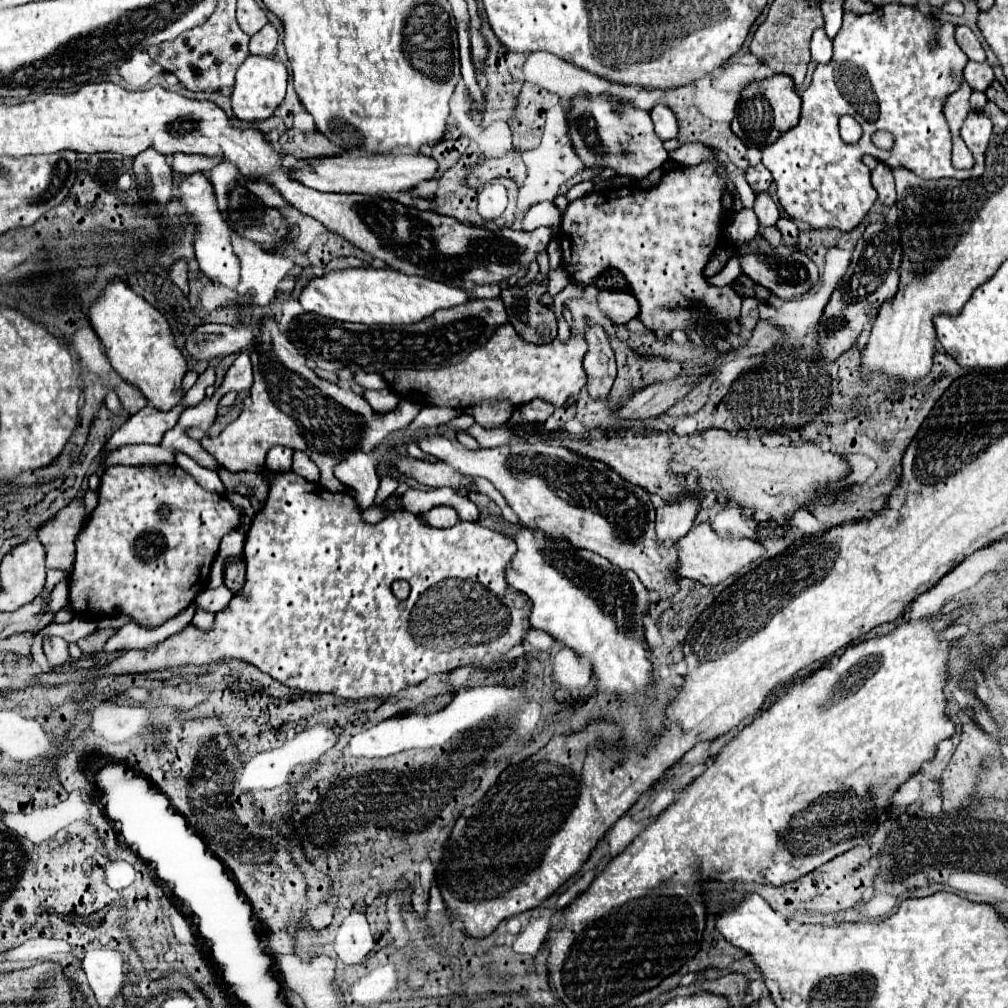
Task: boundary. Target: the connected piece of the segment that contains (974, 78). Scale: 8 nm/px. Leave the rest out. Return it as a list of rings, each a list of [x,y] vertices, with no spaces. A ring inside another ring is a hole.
[[[971,60],[964,68],[964,78],[970,84],[970,88],[978,92],[986,92],[986,88],[990,88],[995,79],[993,69],[987,62],[977,63]]]

